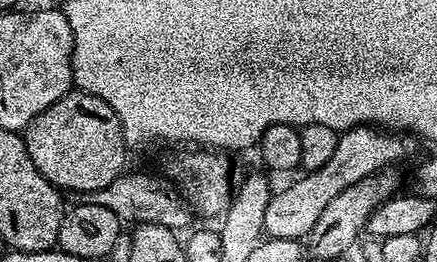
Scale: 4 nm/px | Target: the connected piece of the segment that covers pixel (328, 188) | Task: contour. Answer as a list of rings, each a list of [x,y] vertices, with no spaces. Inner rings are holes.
[[[359,125],[356,129],[348,129],[339,133],[337,151],[333,151],[333,159],[325,163],[325,167],[304,172],[300,181],[287,185],[284,189],[276,188],[269,199],[267,212],[266,236],[270,239],[289,239],[299,241],[310,233],[313,223],[321,219],[321,211],[335,196],[341,195],[345,187],[353,187],[353,183],[361,183],[369,175],[378,173],[380,169],[398,166],[402,157],[411,153],[408,138],[399,131],[388,131],[382,127]]]

